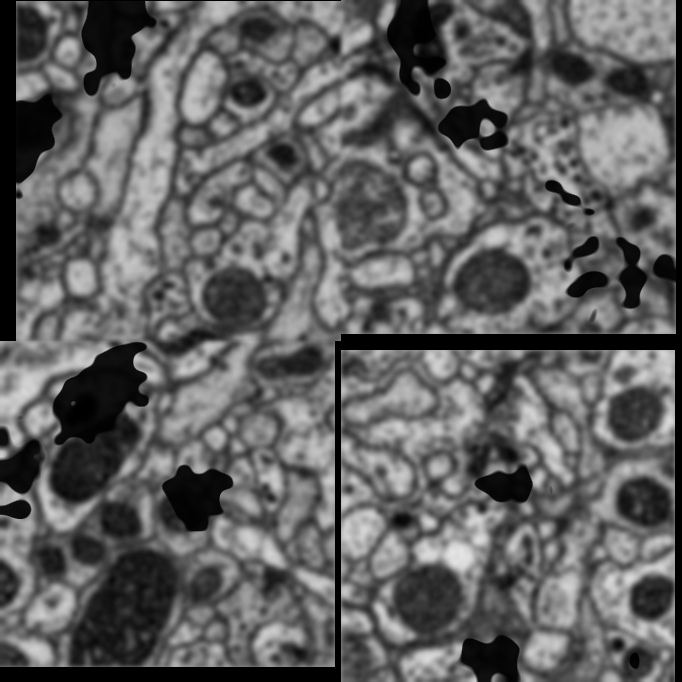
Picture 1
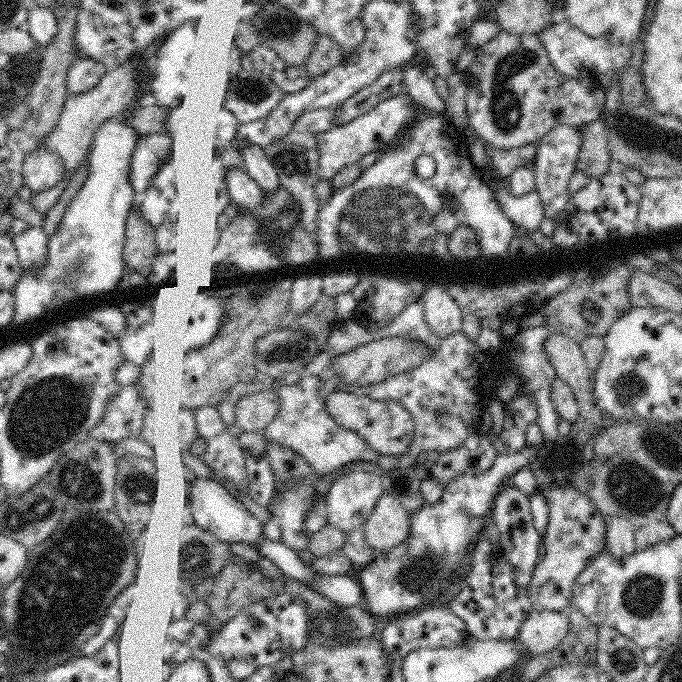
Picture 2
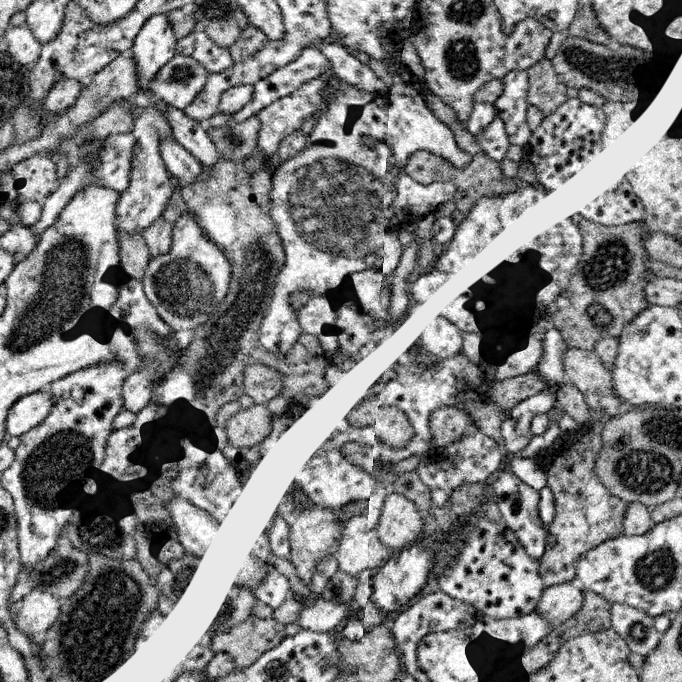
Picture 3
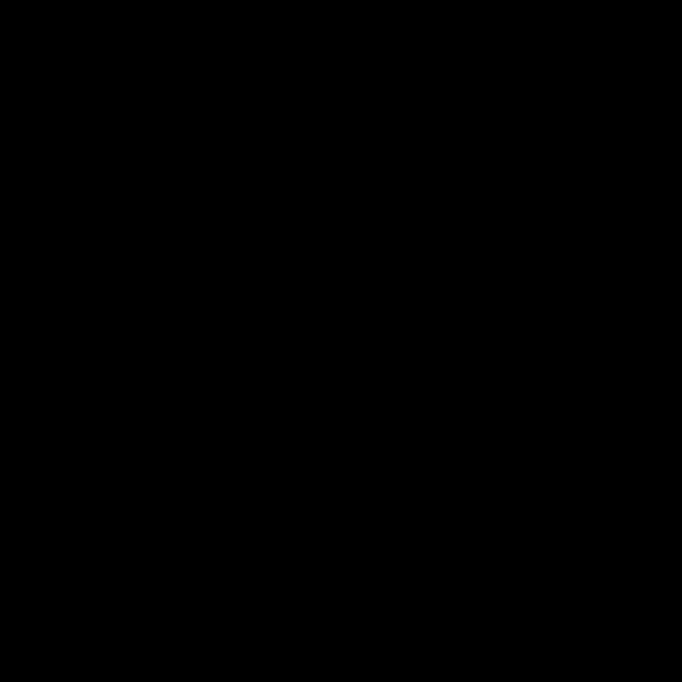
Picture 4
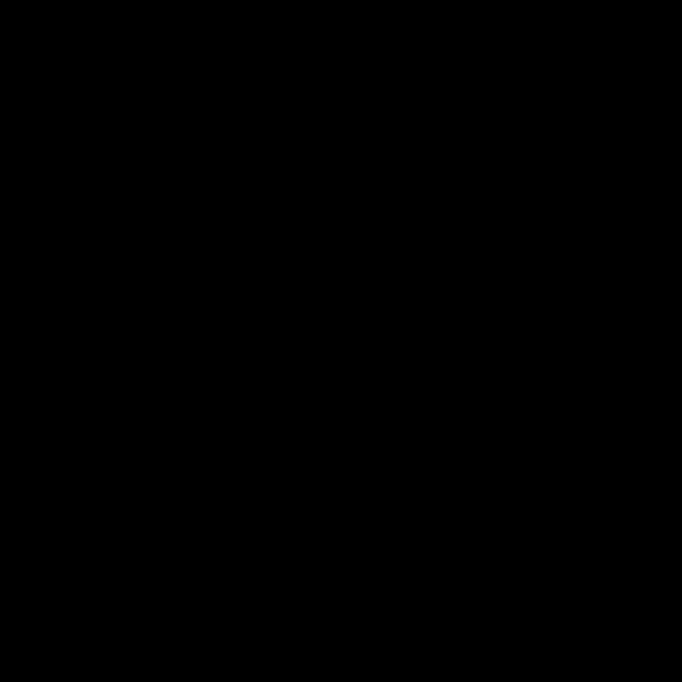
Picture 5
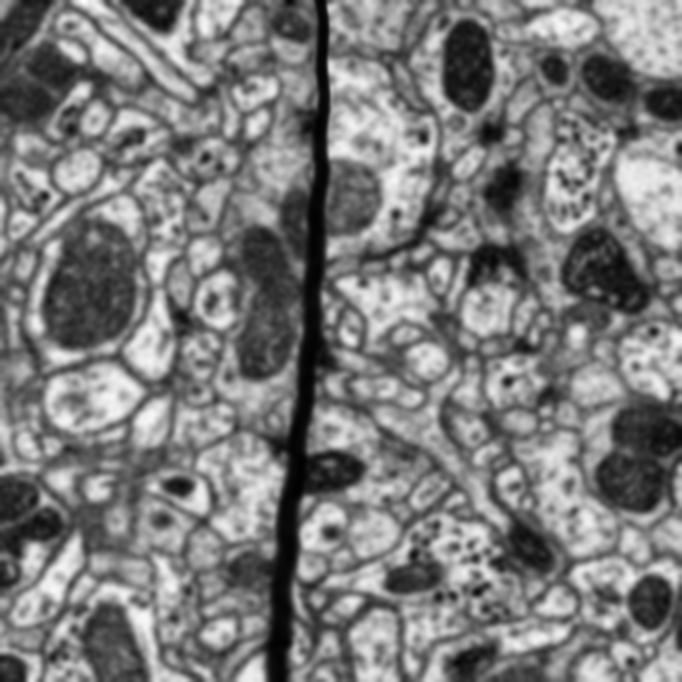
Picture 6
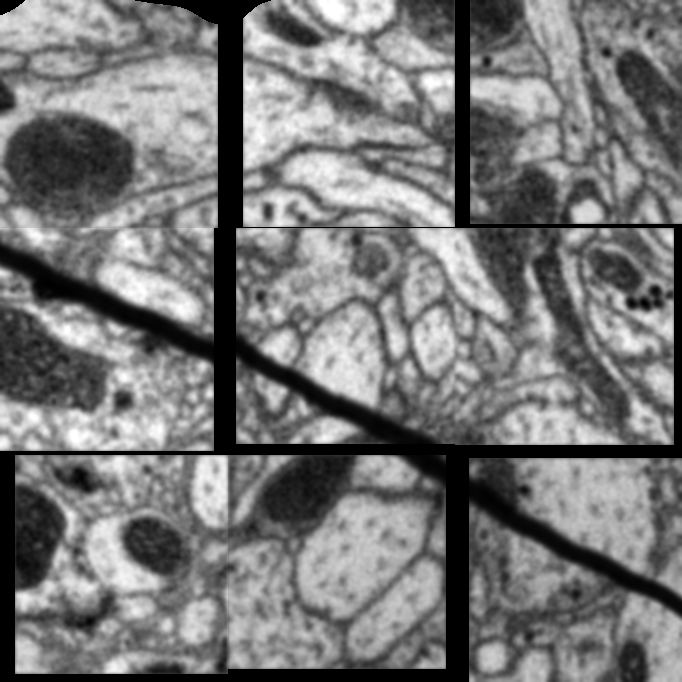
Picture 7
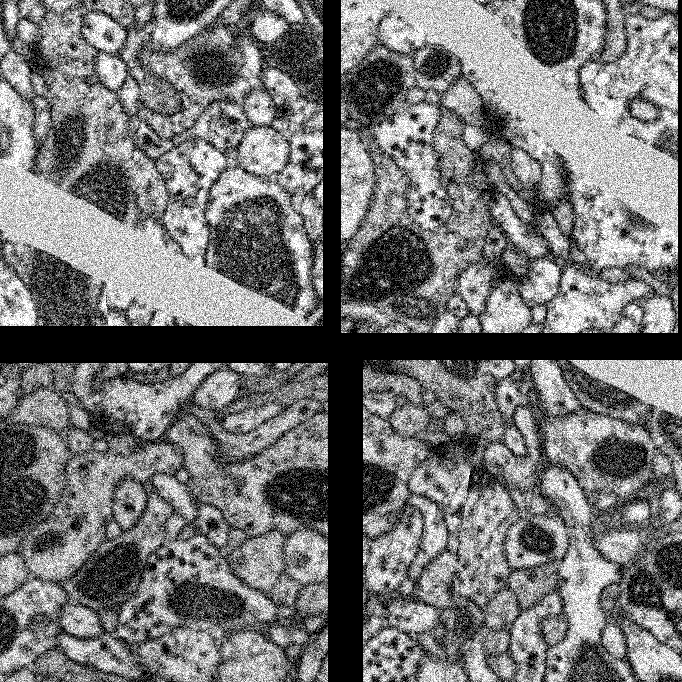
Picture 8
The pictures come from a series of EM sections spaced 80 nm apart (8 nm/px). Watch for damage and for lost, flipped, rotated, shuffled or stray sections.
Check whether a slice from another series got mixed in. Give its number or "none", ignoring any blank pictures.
7

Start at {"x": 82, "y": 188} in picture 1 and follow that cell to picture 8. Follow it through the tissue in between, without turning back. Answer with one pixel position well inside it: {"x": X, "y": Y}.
{"x": 263, "y": 151}

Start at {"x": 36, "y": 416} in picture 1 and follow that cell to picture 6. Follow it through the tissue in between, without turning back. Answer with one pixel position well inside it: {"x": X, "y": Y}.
{"x": 81, "y": 403}

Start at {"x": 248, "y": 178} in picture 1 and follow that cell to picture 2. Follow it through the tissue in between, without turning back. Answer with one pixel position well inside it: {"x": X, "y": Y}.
{"x": 172, "y": 192}

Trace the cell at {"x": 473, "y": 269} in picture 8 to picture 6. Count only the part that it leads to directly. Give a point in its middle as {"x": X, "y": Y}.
{"x": 531, "y": 307}

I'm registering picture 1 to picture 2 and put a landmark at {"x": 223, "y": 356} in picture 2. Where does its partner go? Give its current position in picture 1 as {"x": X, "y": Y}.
{"x": 228, "y": 374}

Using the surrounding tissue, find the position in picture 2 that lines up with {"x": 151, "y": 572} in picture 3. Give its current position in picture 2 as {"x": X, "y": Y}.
{"x": 131, "y": 533}

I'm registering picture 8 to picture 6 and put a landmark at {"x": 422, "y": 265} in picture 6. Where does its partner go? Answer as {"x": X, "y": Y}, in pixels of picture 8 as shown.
{"x": 565, "y": 270}

